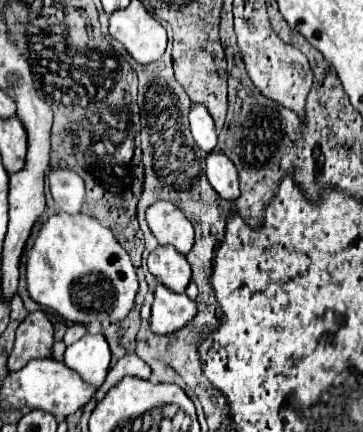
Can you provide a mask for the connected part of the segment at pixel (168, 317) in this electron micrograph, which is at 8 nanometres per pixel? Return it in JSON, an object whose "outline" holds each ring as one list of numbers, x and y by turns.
{"outline":[[163,284,155,290,155,302,151,308,151,332,157,336,175,334,187,326,197,314,195,302,187,294,175,294]]}

